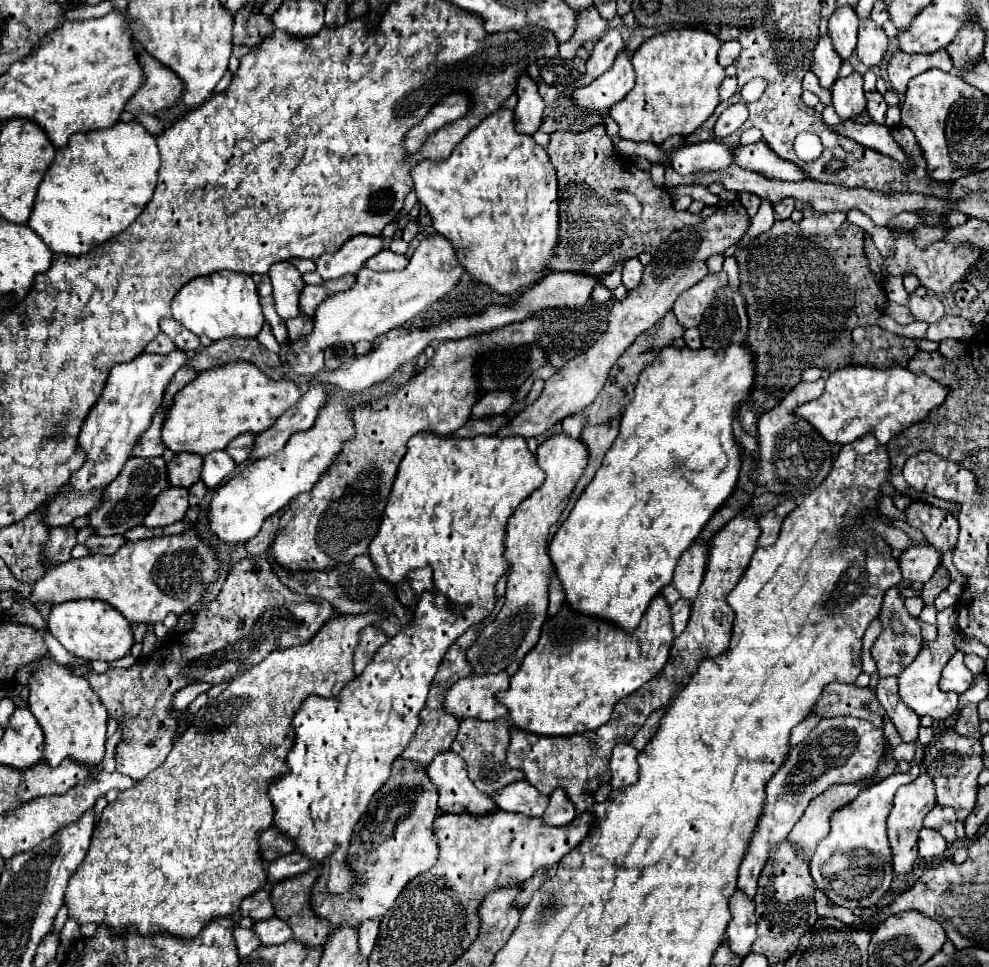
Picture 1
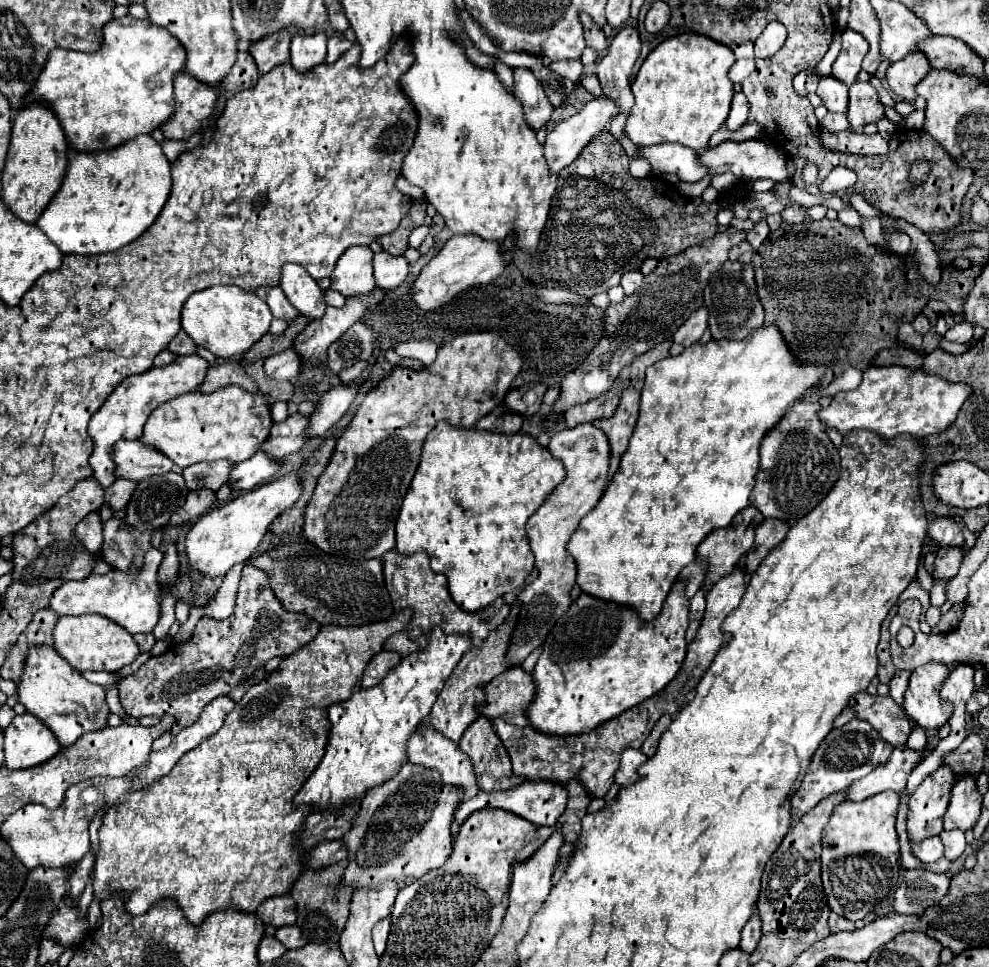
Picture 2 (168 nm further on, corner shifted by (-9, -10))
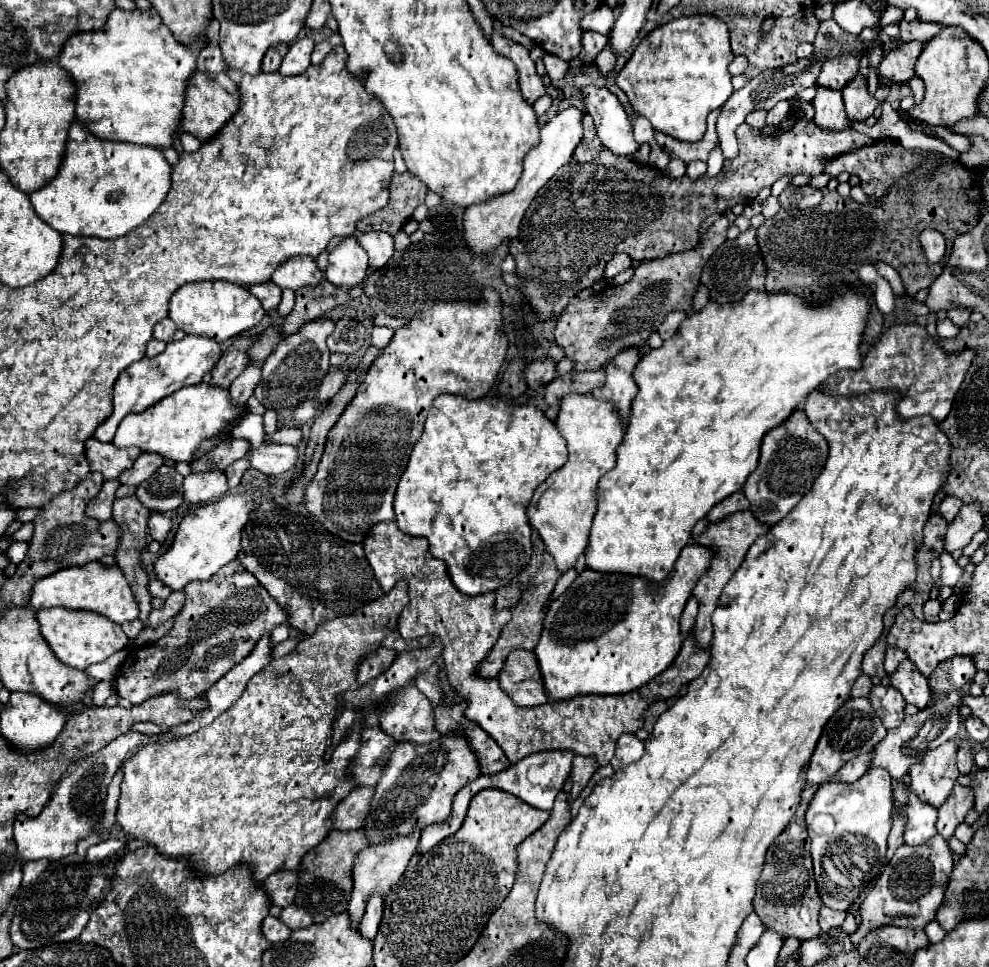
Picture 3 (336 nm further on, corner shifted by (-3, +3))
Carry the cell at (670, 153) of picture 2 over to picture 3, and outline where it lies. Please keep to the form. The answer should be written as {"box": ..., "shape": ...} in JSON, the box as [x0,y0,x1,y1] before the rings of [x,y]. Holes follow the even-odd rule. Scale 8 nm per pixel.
{"box":[582,86,640,156],"shape":[[[586,86],[582,92],[584,108],[592,116],[604,148],[618,156],[636,154],[640,150],[640,142],[634,140],[632,122],[628,120],[622,102],[608,88]]]}

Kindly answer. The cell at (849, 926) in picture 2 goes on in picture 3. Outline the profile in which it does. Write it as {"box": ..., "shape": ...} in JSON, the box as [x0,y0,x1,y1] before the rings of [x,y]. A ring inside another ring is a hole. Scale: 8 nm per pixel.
{"box":[820,906,846,932],"shape":[[[824,906],[820,910],[820,928],[822,928],[822,932],[826,932],[826,930],[830,930],[834,926],[842,926],[844,918],[846,918],[846,912],[836,912],[836,910]]]}

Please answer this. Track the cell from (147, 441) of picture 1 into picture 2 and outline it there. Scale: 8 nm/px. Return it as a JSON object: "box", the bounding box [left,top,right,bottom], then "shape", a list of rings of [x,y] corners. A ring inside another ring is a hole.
{"box":[112,441,172,479],"shape":[[[118,441],[112,447],[112,461],[116,461],[116,479],[148,479],[172,469],[172,461],[154,449],[146,449],[136,441]]]}

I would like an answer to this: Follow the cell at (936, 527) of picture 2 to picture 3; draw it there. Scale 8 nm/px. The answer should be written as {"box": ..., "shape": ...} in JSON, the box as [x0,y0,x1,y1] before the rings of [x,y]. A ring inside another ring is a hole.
{"box":[938,496,962,522],"shape":[[[946,496],[942,502],[940,502],[940,508],[938,508],[938,512],[940,512],[940,516],[946,520],[946,522],[952,522],[954,520],[954,516],[958,514],[958,510],[962,508],[962,500],[960,498],[956,498],[956,496]]]}

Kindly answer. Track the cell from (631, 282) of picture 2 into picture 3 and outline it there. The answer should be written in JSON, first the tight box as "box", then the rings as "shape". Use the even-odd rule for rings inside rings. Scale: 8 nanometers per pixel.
{"box":[604,254,632,278],"shape":[[[616,254],[616,256],[608,262],[608,266],[606,266],[606,270],[604,270],[604,276],[606,276],[606,278],[614,278],[616,274],[628,270],[630,266],[632,266],[632,258],[630,258],[628,254]]]}

